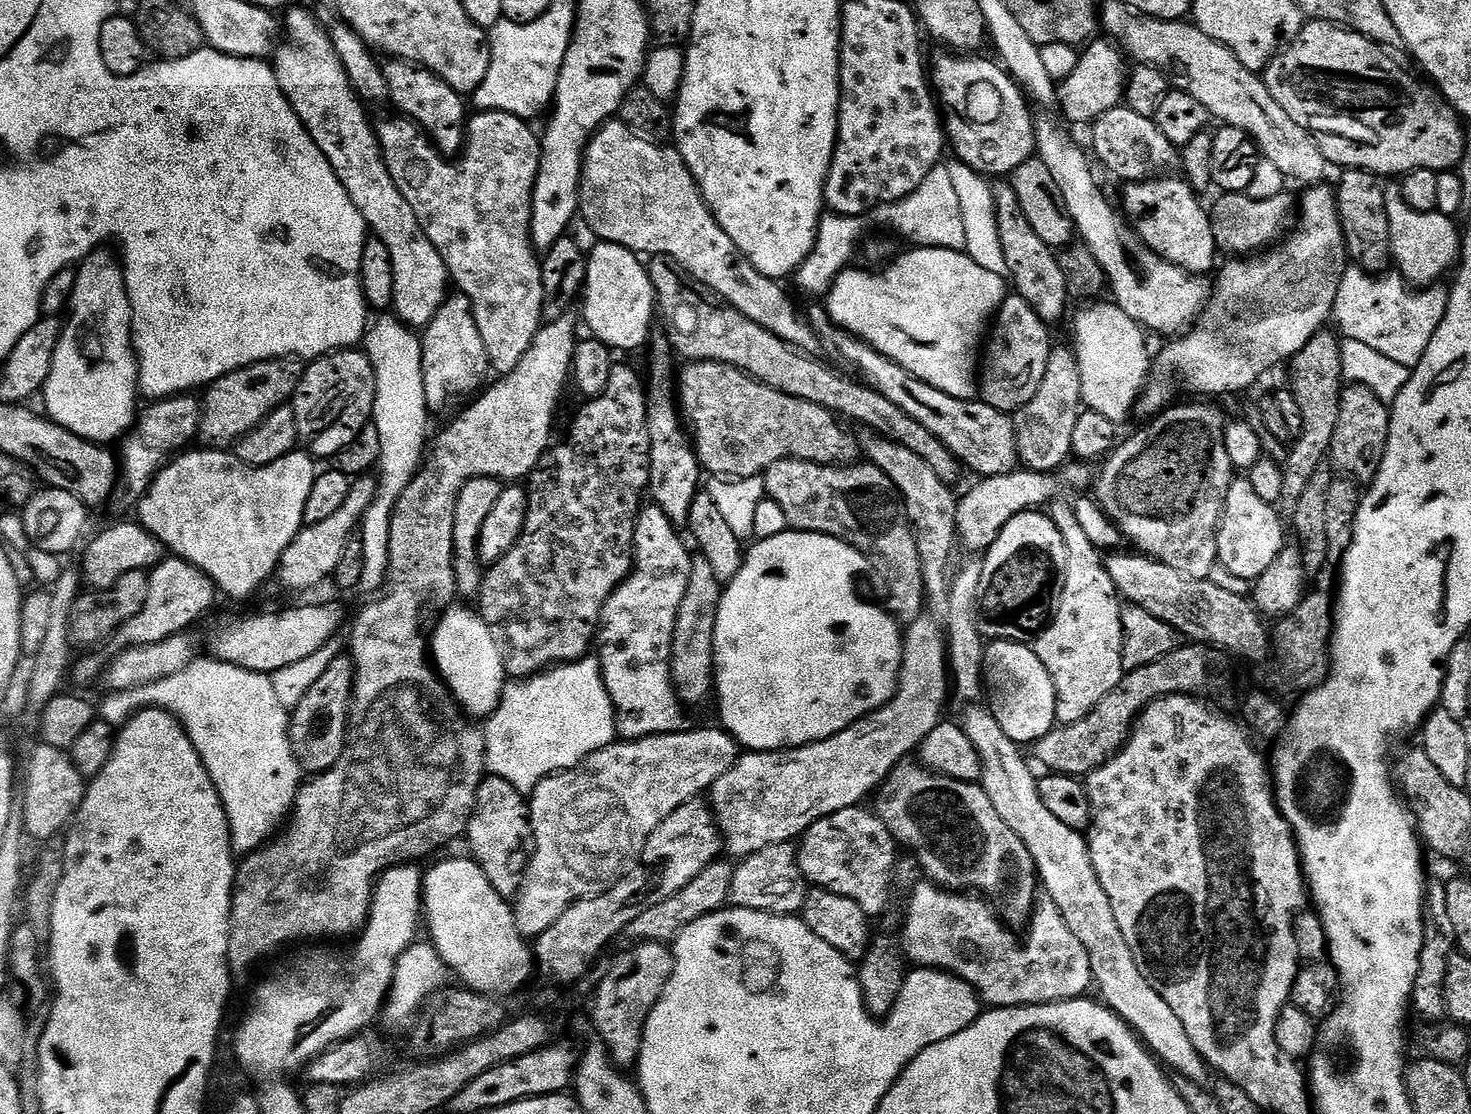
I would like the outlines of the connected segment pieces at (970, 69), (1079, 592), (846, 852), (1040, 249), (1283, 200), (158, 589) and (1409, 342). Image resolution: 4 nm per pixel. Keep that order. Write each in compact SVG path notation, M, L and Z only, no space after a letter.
M940 50L930 60L930 82L942 109L947 143L951 151L956 151L955 159L985 178L1008 178L1022 162L1033 159L1036 151L1033 109L1020 85L999 63L976 59L980 58L965 59L963 55Z
M1057 494L1048 501L1046 515L1058 526L1066 542L1066 578L1060 605L1047 628L1035 637L1034 647L1050 674L1056 691L1056 723L1082 722L1124 677L1122 666L1122 607L1114 578L1104 565L1101 549L1090 542L1072 509L1073 501Z
M857 806L855 808L847 808L846 810L838 810L834 814L830 814L826 818L822 818L818 822L814 822L814 826L810 826L807 832L802 837L802 843L796 848L796 865L800 868L800 873L804 875L805 880L809 885L817 888L825 888L834 894L842 894L846 898L850 898L850 902L858 902L858 906L862 906L862 910L869 918L876 918L880 916L888 908L888 896L890 897L891 889L891 872L898 859L898 845L895 838L890 834L890 830L886 825L880 821L880 817L876 815L875 811L864 809L864 806Z
M996 182L992 184L994 194L994 210L998 222L998 242L1002 242L1002 258L1007 279L1014 287L1015 295L1026 298L1042 318L1042 322L1055 326L1068 312L1070 299L1066 290L1066 277L1059 266L1057 253L1030 226L1026 214L1022 214L1022 206L1018 203L1018 194L1014 194L1011 183Z
M1225 192L1209 210L1211 229L1217 249L1228 256L1248 256L1269 247L1284 230L1290 218L1290 196L1252 199L1247 193Z
M165 558L157 568L148 572L148 577L150 578L150 594L146 598L146 606L142 606L142 610L138 610L138 614L134 614L134 618L130 618L130 622L123 624L112 637L110 644L111 647L116 647L116 650L146 646L154 642L162 642L171 636L187 633L188 627L198 623L216 604L216 596L218 597L216 583L205 572L198 570L198 566L185 560Z
M1353 264L1345 267L1332 318L1344 338L1357 340L1412 370L1422 360L1434 331L1445 317L1449 291L1440 284L1415 290L1399 273L1386 273L1367 273Z

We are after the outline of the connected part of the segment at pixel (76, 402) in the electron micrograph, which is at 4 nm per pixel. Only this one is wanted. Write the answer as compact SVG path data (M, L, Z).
M97 250L90 255L85 256L76 268L76 285L72 291L72 301L68 303L66 309L66 317L63 321L60 337L58 338L58 346L54 350L54 358L52 359L52 369L46 378L42 389L42 397L44 396L44 408L49 420L53 420L55 424L61 424L66 430L70 430L74 434L78 434L83 440L92 440L95 444L105 446L111 445L111 440L119 441L135 425L138 419L138 407L136 408L136 400L138 401L138 385L140 383L140 368L136 364L136 349L132 346L132 311L130 310L130 298L128 291L124 285L124 270L119 259L116 260L110 253L104 252L108 250Z

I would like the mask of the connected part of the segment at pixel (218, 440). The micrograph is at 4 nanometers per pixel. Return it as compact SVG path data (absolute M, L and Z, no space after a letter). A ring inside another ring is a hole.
M295 358L267 360L251 364L242 370L234 370L208 385L202 396L199 443L204 443L201 445L208 450L231 449L270 413L285 407L291 401L305 367L305 361Z

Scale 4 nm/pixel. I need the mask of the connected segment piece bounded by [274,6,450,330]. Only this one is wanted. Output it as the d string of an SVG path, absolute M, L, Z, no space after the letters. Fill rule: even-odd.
M289 7L283 16L282 32L283 35L284 32L288 35L288 41L285 44L283 41L274 52L278 86L290 102L294 114L298 114L302 126L306 126L318 150L326 154L326 162L330 162L338 182L346 186L346 194L350 194L350 202L358 206L358 214L362 214L371 235L381 240L386 250L390 250L390 262L394 266L394 298L391 311L395 318L410 329L423 330L428 327L434 314L438 314L438 310L450 295L450 277L446 262L442 262L442 254L434 250L434 242L430 242L422 226L418 226L418 218L414 218L414 210L410 210L410 202L406 202L406 198L398 194L398 186L394 186L394 178L390 178L390 170L386 170L386 162L376 137L373 121L368 121L368 112L364 109L367 108L365 101L361 100L352 89L350 78L334 50L329 33L325 28L323 30L304 8Z

